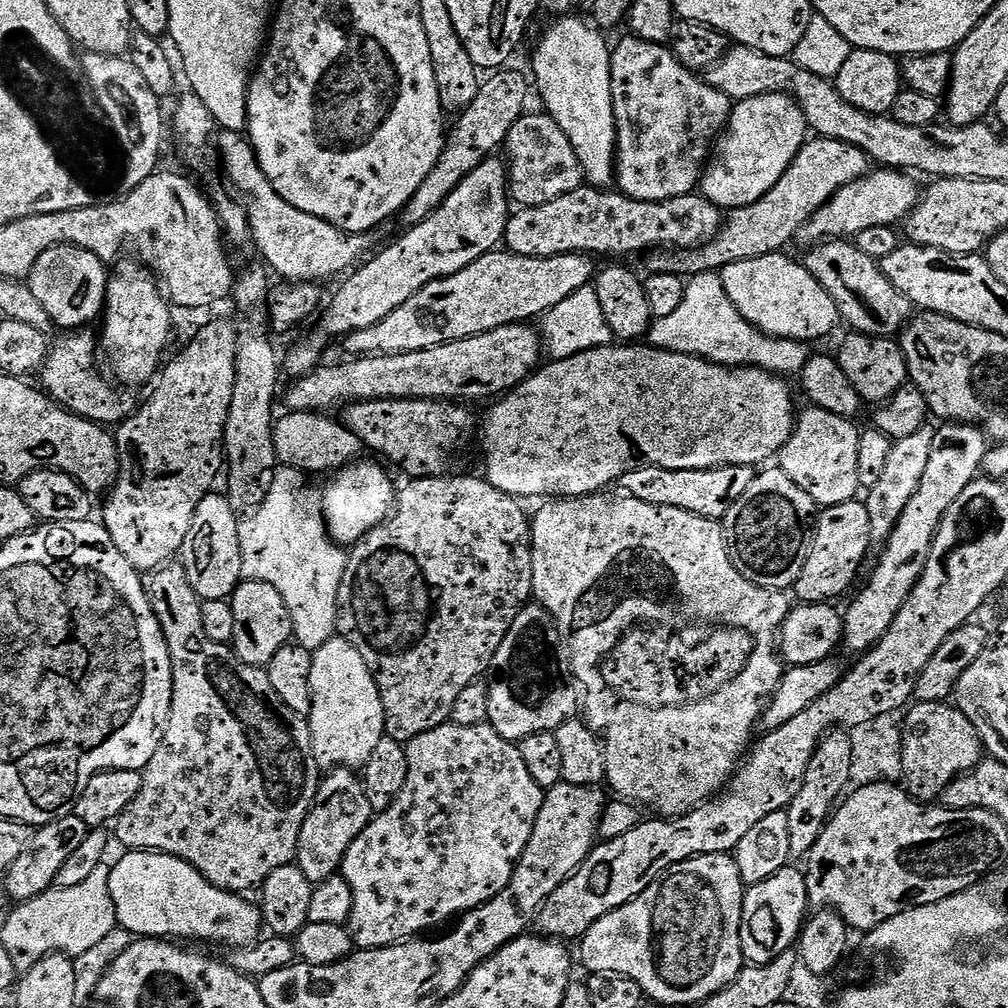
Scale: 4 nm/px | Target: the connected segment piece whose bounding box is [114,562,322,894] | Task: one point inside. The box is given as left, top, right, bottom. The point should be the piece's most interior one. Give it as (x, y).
(232, 781)

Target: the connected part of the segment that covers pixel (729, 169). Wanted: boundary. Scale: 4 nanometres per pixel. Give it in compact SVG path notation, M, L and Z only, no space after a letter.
M775 92L774 94L759 95L757 98L737 101L733 105L727 126L713 145L712 154L705 164L700 183L701 195L712 204L718 205L722 210L752 205L768 190L772 189L778 179L782 178L782 174L789 168L790 162L797 156L798 150L806 143L809 130L805 115L802 114L801 108L790 96Z

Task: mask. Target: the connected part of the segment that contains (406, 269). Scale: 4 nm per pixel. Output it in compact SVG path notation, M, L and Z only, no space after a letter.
M500 158L482 161L478 170L462 178L450 198L446 198L446 202L442 202L442 206L434 210L434 214L430 214L426 222L411 225L405 236L398 237L373 260L365 259L355 271L339 281L340 289L333 294L328 309L326 304L319 313L320 328L314 329L305 340L298 341L288 353L283 353L283 375L288 378L310 375L321 363L320 355L331 336L343 338L382 322L386 314L391 314L393 310L398 310L398 306L402 306L402 302L414 298L414 294L418 294L422 286L430 286L430 282L450 274L458 274L458 270L470 266L470 262L482 258L488 252L497 251L504 239L510 215L508 204L510 205L509 165Z

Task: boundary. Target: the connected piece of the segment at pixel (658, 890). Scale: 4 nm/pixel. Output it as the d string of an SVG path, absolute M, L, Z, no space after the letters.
M729 853L695 856L681 864L673 864L664 875L626 906L616 908L606 918L598 918L579 941L580 960L589 973L625 976L638 982L645 997L660 1004L692 1004L698 1006L718 994L746 967L742 954L742 906L746 885Z

